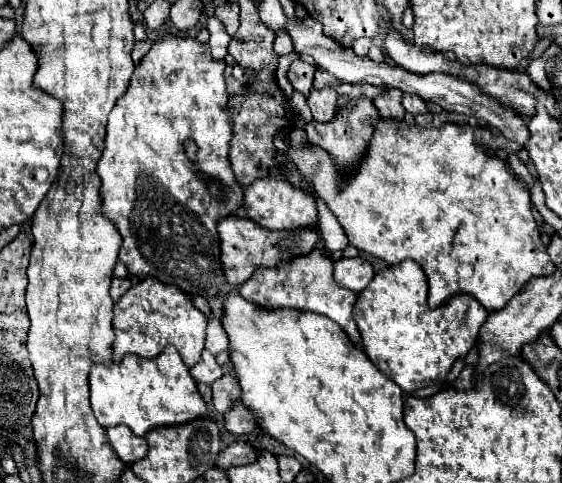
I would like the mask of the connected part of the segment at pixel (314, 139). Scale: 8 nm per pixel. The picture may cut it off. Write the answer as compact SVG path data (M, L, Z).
M360 97L360 99L352 99L348 107L342 107L340 113L336 115L336 119L332 119L330 123L304 123L301 117L294 112L294 120L296 127L302 127L310 139L310 143L316 143L318 147L324 147L324 151L328 151L328 155L332 155L332 159L336 159L336 163L340 163L340 167L352 167L352 163L360 163L360 155L364 155L364 147L368 147L368 139L372 139L372 131L378 119L378 111L374 107L374 103L368 97Z

